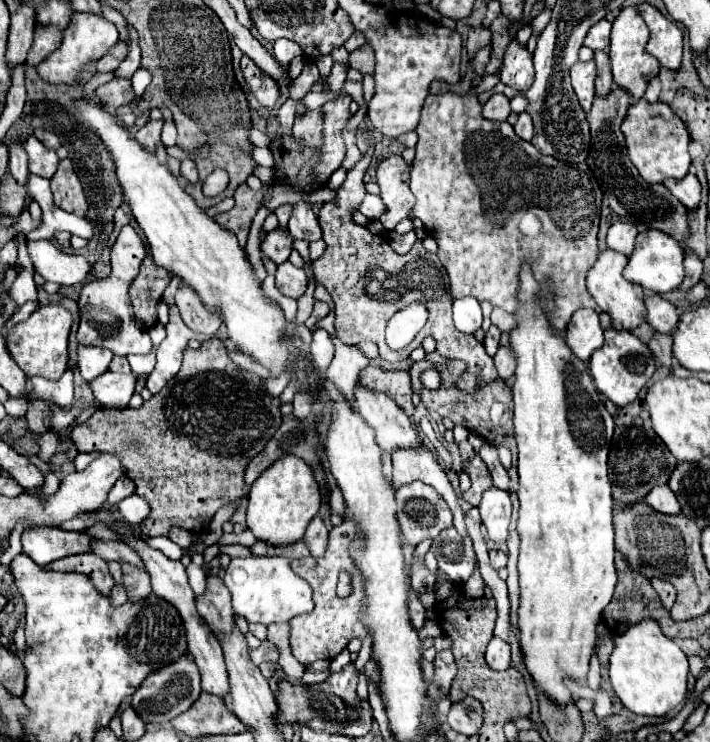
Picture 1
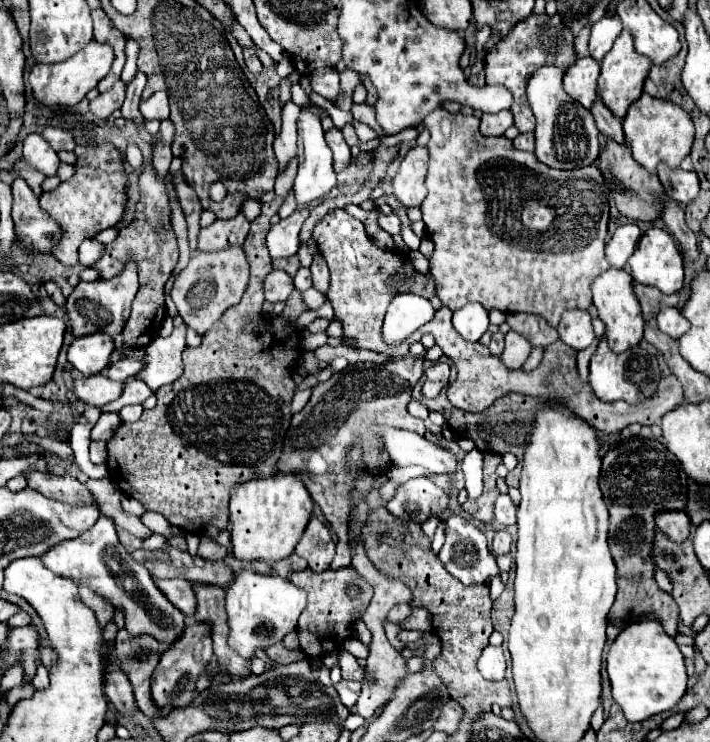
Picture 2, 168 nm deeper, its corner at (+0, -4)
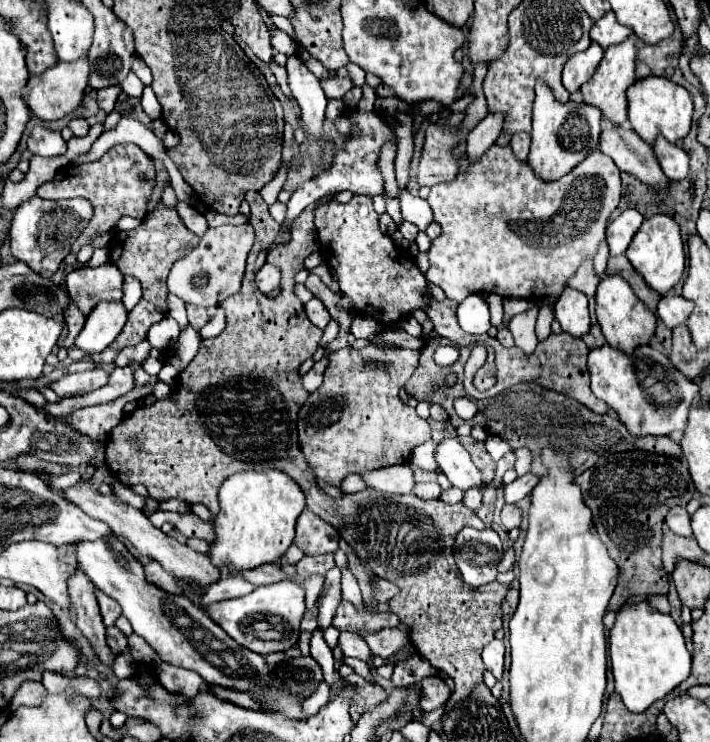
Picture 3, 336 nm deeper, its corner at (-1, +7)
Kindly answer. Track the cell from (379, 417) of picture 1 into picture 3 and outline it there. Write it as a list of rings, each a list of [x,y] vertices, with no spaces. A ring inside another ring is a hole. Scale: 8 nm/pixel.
[[[444,438],[436,448],[436,462],[440,470],[448,476],[450,484],[460,490],[486,488],[482,472],[472,462],[466,448],[456,438]]]

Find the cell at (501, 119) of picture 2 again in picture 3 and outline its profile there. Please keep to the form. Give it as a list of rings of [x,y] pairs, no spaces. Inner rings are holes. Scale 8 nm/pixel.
[[[488,114],[470,134],[466,140],[466,156],[470,162],[478,160],[478,156],[482,156],[482,152],[486,152],[486,148],[490,148],[496,138],[500,136],[502,130],[502,116],[498,114]]]

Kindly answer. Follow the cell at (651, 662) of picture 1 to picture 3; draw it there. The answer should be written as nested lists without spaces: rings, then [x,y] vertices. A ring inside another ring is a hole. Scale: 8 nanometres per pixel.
[[[646,602],[622,606],[608,636],[608,652],[616,692],[630,712],[644,712],[652,702],[664,698],[690,676],[692,656],[686,650],[684,636],[670,614],[662,614]]]

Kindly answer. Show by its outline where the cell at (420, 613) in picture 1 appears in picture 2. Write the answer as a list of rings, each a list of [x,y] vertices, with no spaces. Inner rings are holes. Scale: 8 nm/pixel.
[[[401,603],[401,605],[397,605],[397,607],[393,607],[393,609],[389,611],[387,621],[391,621],[391,623],[405,623],[409,615],[411,615],[411,607],[405,605],[405,603]]]

